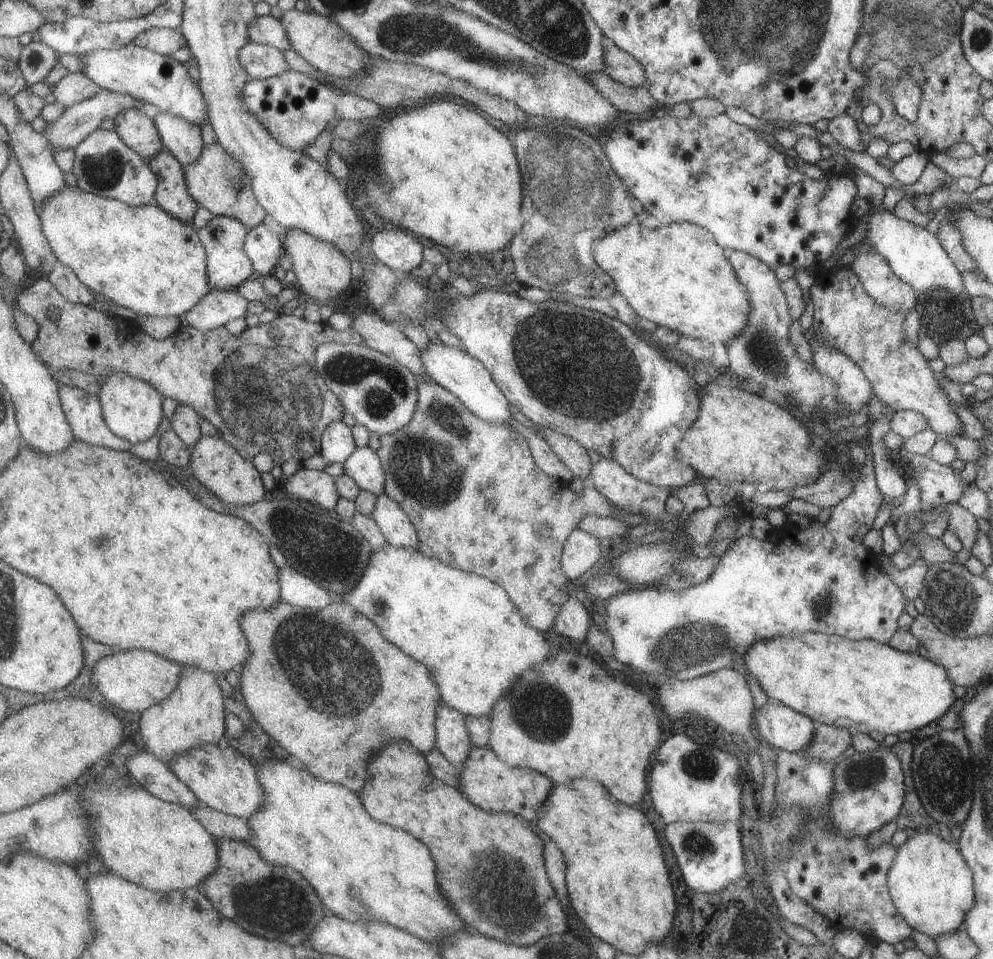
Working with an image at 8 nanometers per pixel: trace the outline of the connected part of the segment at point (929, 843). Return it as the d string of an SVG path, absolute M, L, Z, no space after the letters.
M909 832L904 844L897 848L897 853L886 877L886 886L891 903L902 920L916 932L935 939L963 927L965 914L974 906L974 889L972 875L964 864L953 842L945 842L940 836L931 832Z

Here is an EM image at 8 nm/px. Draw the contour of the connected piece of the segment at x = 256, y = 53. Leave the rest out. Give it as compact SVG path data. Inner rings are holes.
M248 43L240 53L240 60L253 79L272 78L290 69L283 51L262 43Z

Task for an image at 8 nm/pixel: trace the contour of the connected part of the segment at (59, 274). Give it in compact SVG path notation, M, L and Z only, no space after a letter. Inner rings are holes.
M58 261L49 275L50 282L75 304L91 305L101 296L97 296L77 277L77 274L65 264Z

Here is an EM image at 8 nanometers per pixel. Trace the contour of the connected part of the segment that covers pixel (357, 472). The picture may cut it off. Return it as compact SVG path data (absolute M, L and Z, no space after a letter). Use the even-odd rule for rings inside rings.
M359 447L345 462L346 474L355 479L362 490L369 490L379 496L385 492L385 470L377 451L373 448Z

